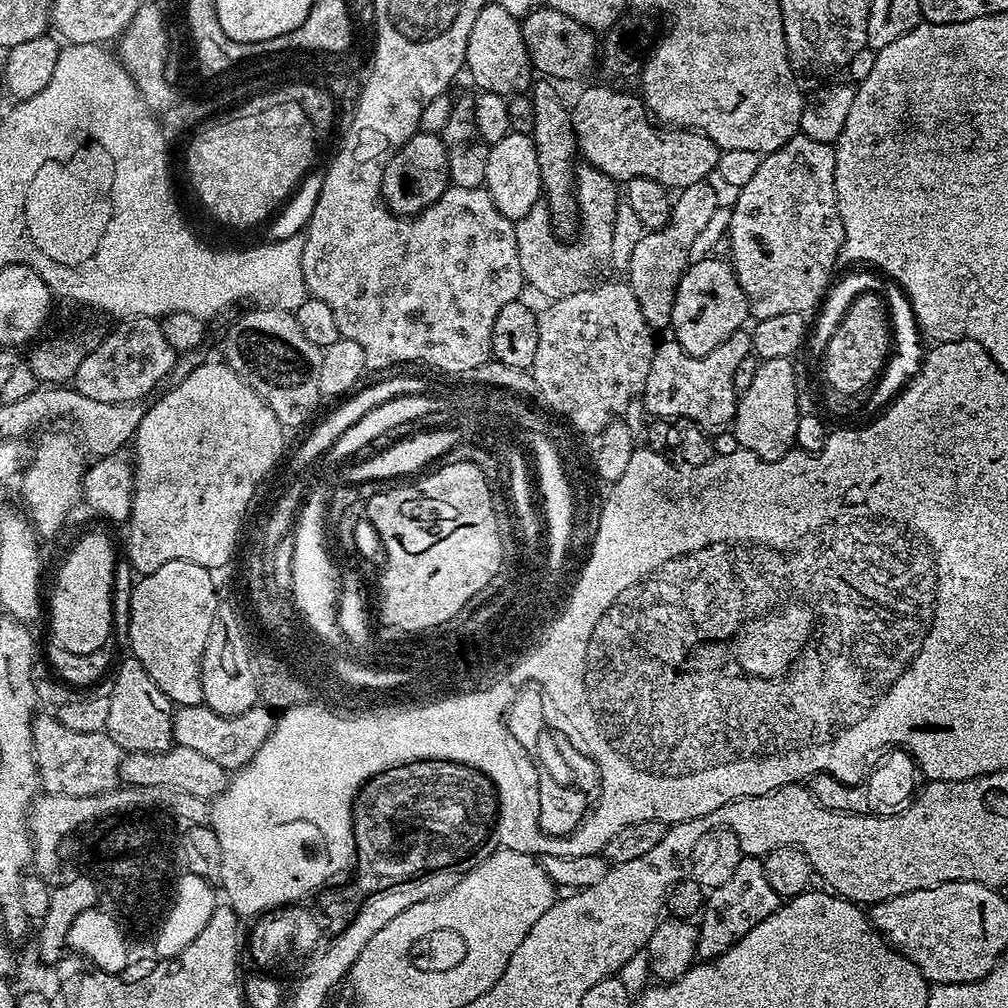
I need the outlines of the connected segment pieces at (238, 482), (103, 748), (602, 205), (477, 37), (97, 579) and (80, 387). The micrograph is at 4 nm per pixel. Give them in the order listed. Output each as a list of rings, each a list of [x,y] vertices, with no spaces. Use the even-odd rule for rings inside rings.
[[[202,362],[190,374],[186,374],[186,378],[175,381],[171,386],[173,388],[153,408],[149,407],[145,411],[134,437],[136,454],[134,452],[133,502],[126,528],[128,528],[128,560],[140,574],[158,570],[158,566],[166,566],[166,562],[194,562],[209,570],[217,570],[216,568],[222,567],[223,564],[230,563],[232,555],[236,552],[236,539],[240,536],[244,515],[247,514],[248,507],[256,496],[256,487],[271,474],[272,467],[279,462],[280,455],[284,452],[286,429],[278,422],[274,410],[270,410],[270,406],[266,406],[264,399],[238,373],[230,370],[227,364]]]
[[[37,715],[32,721],[32,737],[34,738],[34,758],[36,769],[40,775],[40,787],[50,796],[97,796],[117,787],[120,780],[120,761],[122,749],[110,738],[107,731],[94,734],[78,734],[78,730],[70,730],[62,726],[55,715]]]
[[[580,166],[576,169],[576,212],[580,216],[580,256],[560,256],[560,244],[552,233],[554,217],[548,211],[547,203],[534,205],[526,218],[515,221],[518,258],[522,274],[529,285],[532,284],[545,296],[545,301],[561,300],[577,291],[582,281],[576,271],[583,264],[604,264],[611,258],[611,238],[614,236],[614,222],[618,200],[617,181],[610,179],[600,169]]]
[[[486,2],[482,10],[478,10],[478,18],[474,18],[474,27],[470,29],[464,68],[466,76],[468,72],[479,91],[493,92],[505,98],[527,93],[534,80],[534,69],[517,16],[510,14],[510,10],[498,2]]]
[[[88,532],[68,553],[64,556],[64,561],[60,564],[60,569],[56,572],[56,581],[52,584],[52,601],[47,601],[46,616],[48,612],[48,620],[52,623],[51,639],[57,644],[66,646],[66,650],[72,651],[74,654],[90,654],[90,650],[98,650],[104,644],[109,643],[108,635],[112,632],[112,583],[116,580],[116,552],[112,549],[112,540],[104,532]]]
[[[134,316],[130,320],[120,320],[117,328],[97,343],[82,358],[82,366],[78,366],[74,377],[76,391],[86,394],[86,398],[94,398],[94,402],[140,402],[156,388],[156,383],[163,376],[167,377],[172,368],[176,365],[178,354],[166,342],[166,334],[162,334],[160,320],[155,316]]]

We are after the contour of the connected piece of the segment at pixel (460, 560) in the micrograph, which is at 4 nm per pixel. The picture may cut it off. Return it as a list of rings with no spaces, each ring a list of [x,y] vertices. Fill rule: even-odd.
[[[467,466],[446,467],[442,473],[436,476],[423,475],[413,479],[413,484],[404,482],[401,488],[385,487],[383,496],[373,501],[373,521],[380,528],[382,542],[379,547],[384,554],[384,577],[380,581],[379,602],[382,604],[382,618],[389,629],[398,632],[401,628],[424,628],[424,624],[436,624],[436,620],[444,620],[444,616],[452,616],[460,608],[460,604],[468,601],[468,596],[476,593],[476,588],[484,584],[484,580],[490,579],[492,572],[496,572],[496,560],[500,560],[499,541],[496,540],[496,524],[492,524],[492,508],[487,504],[487,489],[480,478],[476,468]]]

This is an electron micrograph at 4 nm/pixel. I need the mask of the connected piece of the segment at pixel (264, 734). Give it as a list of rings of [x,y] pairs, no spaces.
[[[205,703],[177,707],[172,713],[173,741],[186,750],[198,750],[198,754],[206,754],[206,758],[218,762],[218,766],[225,770],[239,770],[249,764],[254,754],[258,754],[258,750],[266,742],[273,727],[274,712],[267,706],[257,706],[237,716],[218,714]]]

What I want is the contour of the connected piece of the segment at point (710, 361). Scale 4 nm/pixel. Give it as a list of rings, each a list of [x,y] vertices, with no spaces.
[[[744,330],[730,334],[722,346],[705,356],[686,354],[677,340],[667,339],[657,343],[650,374],[646,374],[642,399],[647,415],[662,420],[689,420],[709,434],[725,431],[736,416],[734,370],[738,370],[742,358],[753,355],[751,335]]]

